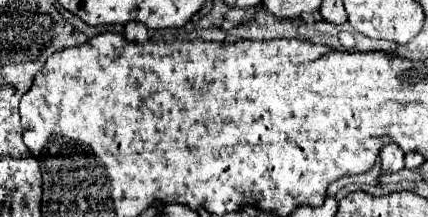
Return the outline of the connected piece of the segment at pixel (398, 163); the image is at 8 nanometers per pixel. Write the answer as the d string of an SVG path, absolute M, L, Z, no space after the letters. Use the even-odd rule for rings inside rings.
M386 145L380 153L380 161L382 161L380 175L388 175L404 169L404 153L402 149L398 149L398 145Z

